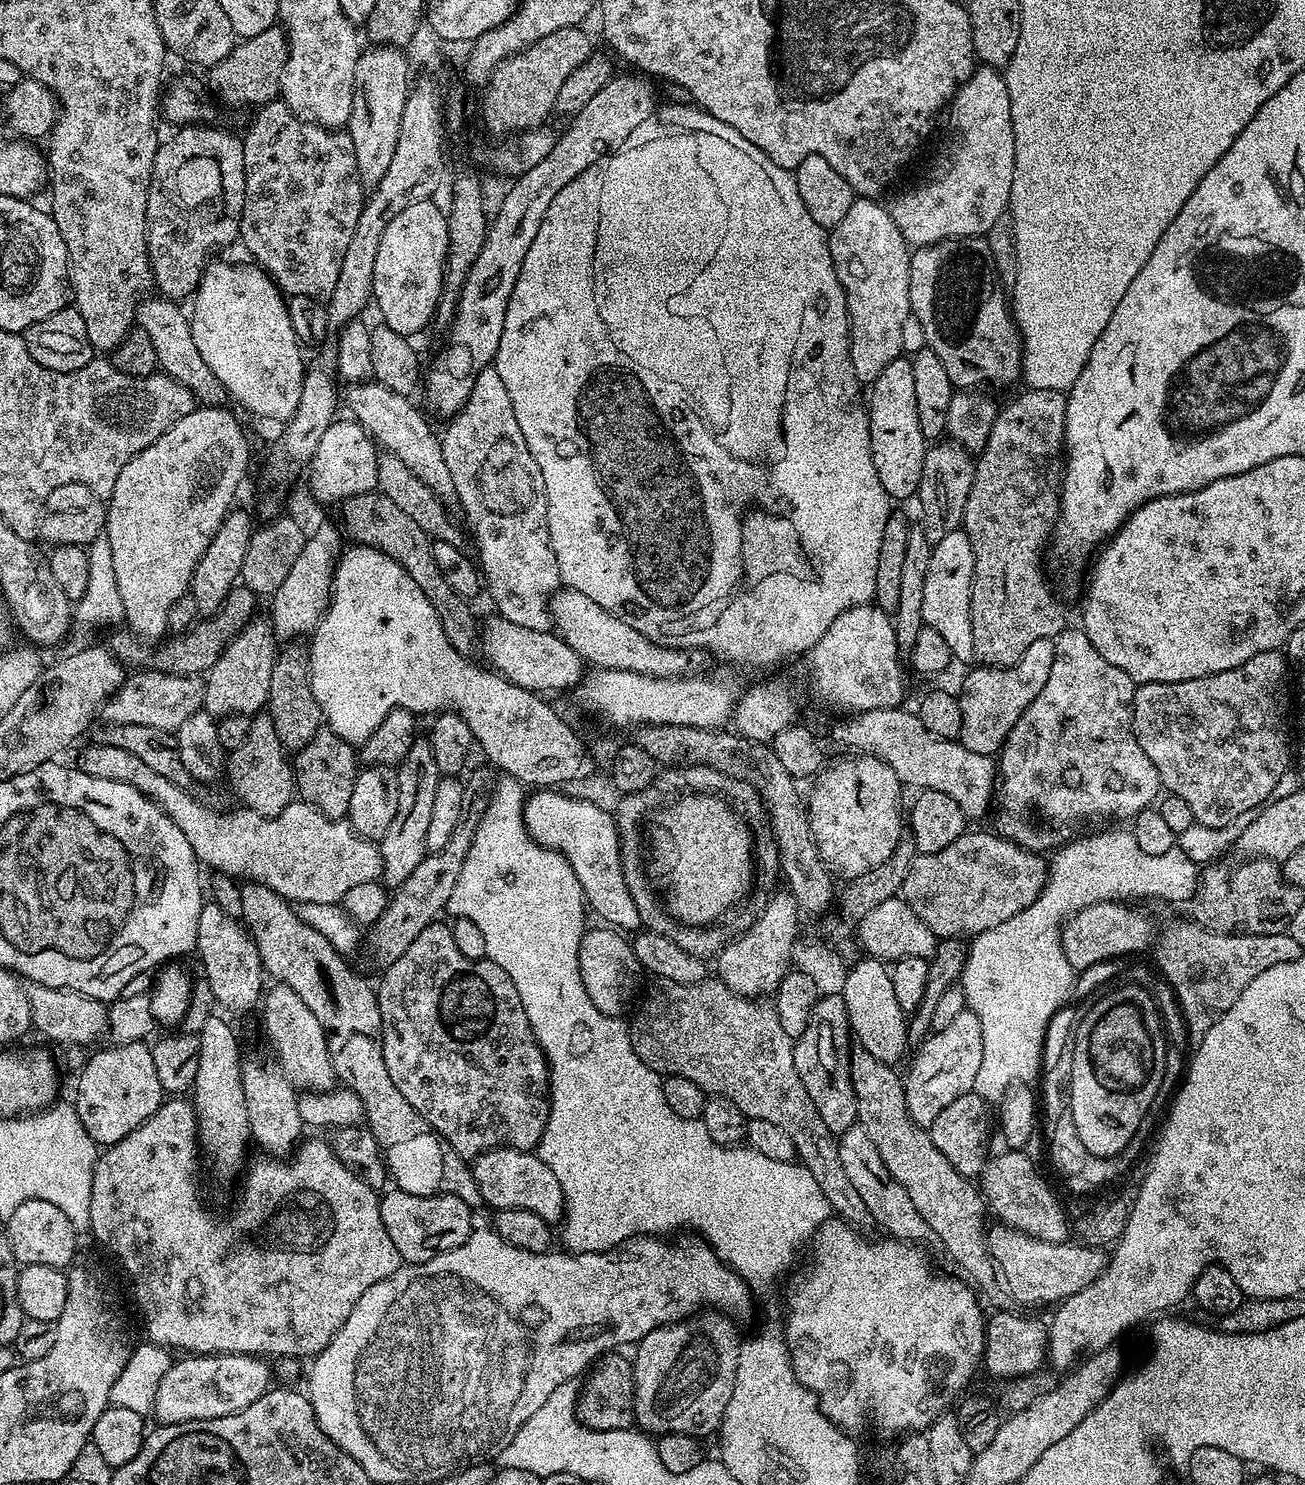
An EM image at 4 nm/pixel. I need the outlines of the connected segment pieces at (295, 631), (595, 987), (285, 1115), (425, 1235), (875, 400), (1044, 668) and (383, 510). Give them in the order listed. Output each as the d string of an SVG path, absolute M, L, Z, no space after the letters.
M320 524L313 532L311 529L302 546L302 554L294 558L290 574L286 574L282 586L278 586L275 596L271 597L270 623L273 633L281 641L292 642L315 632L324 617L324 611L328 609L328 602L332 599L332 580L336 577L336 561L340 559L345 547L341 529L333 524Z
M606 926L599 927L587 929L579 944L580 977L594 1006L602 1014L618 1018L632 1002L635 1003L639 995L642 969L631 943L619 931Z
M275 1059L248 1060L240 1065L242 1070L242 1090L246 1094L246 1118L248 1119L248 1131L251 1139L260 1143L261 1153L272 1158L287 1158L292 1155L294 1149L301 1143L300 1131L305 1131L302 1122L302 1114L298 1114L298 1089L286 1078L284 1071L280 1069Z
M388 1190L380 1196L382 1226L390 1234L390 1242L398 1250L401 1261L425 1264L443 1252L453 1252L468 1241L472 1227L473 1209L463 1196L421 1194L416 1190Z
M900 355L871 384L868 396L868 437L874 458L874 470L878 470L878 482L893 501L908 500L920 491L922 462L926 441L922 426L918 426L918 401L914 398L914 366L907 355Z
M1038 638L1030 650L1022 654L1017 664L1007 666L976 666L976 669L964 680L964 689L958 692L960 709L962 710L962 730L959 742L966 750L974 750L974 754L986 754L995 757L1003 748L1010 730L1014 730L1014 722L1022 718L1026 706L1038 698L1038 690L1046 686L1046 678L1050 678L1050 669L1054 666L1055 639Z
M378 490L346 498L339 508L339 523L349 537L352 535L356 539L353 541L357 545L376 548L379 552L386 553L394 558L394 562L398 562L398 566L402 566L402 570L406 570L406 574L410 574L410 578L414 578L414 582L418 582L418 590L422 590L430 606L434 606L442 622L442 630L446 630L446 636L454 650L465 654L472 654L472 651L475 653L480 638L478 620L476 624L476 616L468 605L471 603L465 597L459 596L446 583L446 578L442 578L442 570L438 570L438 562L434 562L433 539L426 534L426 530L422 530L418 522L410 519L396 503L390 502L390 498L386 498L386 494Z

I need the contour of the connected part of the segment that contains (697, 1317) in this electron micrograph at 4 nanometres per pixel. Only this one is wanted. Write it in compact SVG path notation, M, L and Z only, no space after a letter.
M704 1310L699 1314L693 1314L686 1320L675 1320L672 1324L664 1324L661 1328L650 1330L650 1334L646 1334L635 1345L634 1351L636 1356L631 1357L632 1361L632 1381L636 1389L632 1395L632 1406L634 1409L634 1420L637 1425L645 1433L648 1434L675 1434L678 1436L695 1436L697 1438L705 1438L717 1431L724 1417L726 1410L726 1402L730 1402L730 1394L734 1394L734 1374L738 1370L738 1354L742 1343L742 1336L736 1333L737 1321L733 1317L715 1310Z

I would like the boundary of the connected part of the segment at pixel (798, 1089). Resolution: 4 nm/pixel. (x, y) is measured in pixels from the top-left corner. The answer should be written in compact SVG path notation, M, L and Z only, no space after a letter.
M659 978L651 982L648 993L644 992L639 1001L640 1009L628 1024L634 1054L661 1077L690 1078L704 1093L730 1098L748 1120L766 1118L766 1122L782 1126L796 1141L799 1163L814 1174L829 1209L853 1228L873 1227L866 1202L842 1170L837 1137L829 1133L810 1094L806 1094L806 1086L802 1086L794 1066L794 1038L782 1030L775 1007L738 994L719 978L693 984Z

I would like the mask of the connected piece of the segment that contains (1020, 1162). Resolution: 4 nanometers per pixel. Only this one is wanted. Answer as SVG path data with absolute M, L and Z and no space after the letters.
M1003 1150L997 1156L989 1155L978 1175L978 1187L986 1201L987 1207L997 1212L999 1219L1003 1223L1018 1228L1023 1232L1038 1238L1039 1240L1055 1240L1064 1242L1068 1236L1068 1216L1064 1213L1064 1208L1060 1205L1058 1197L1052 1193L1052 1188L1040 1177L1040 1172L1036 1169L1036 1164L1027 1156L1024 1150Z

